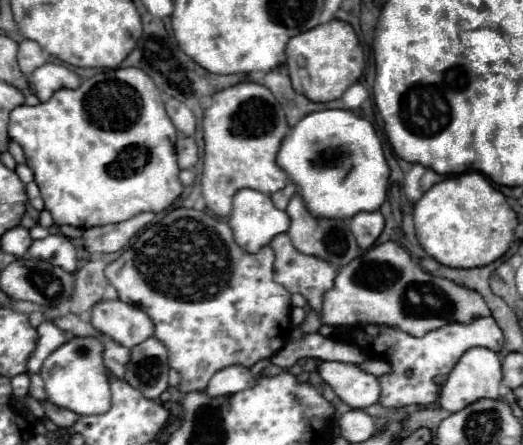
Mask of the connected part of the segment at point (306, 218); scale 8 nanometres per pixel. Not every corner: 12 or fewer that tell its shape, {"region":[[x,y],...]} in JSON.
{"region":[[298,193],[288,235],[306,255],[336,267],[358,255],[342,219],[314,217]]}

